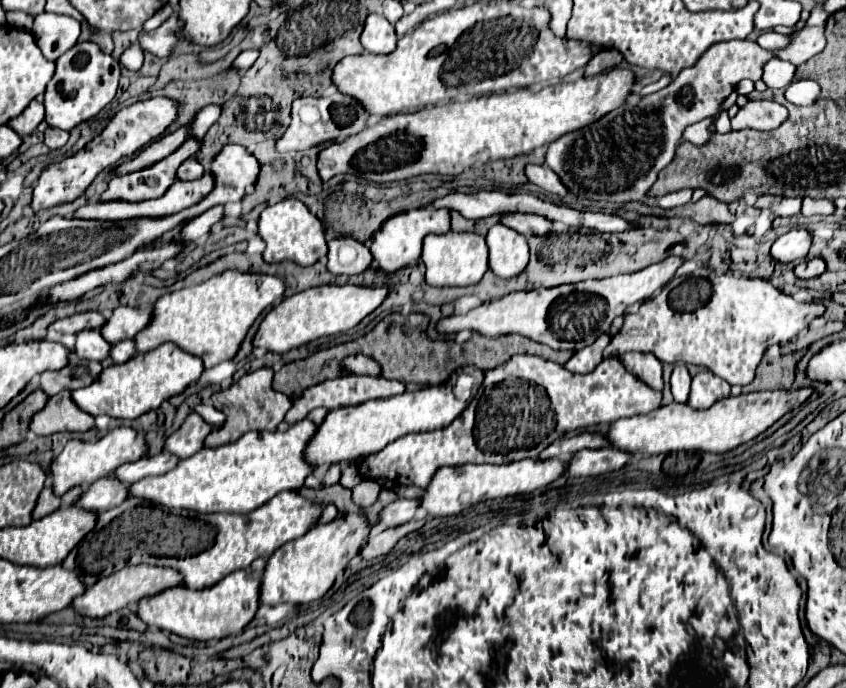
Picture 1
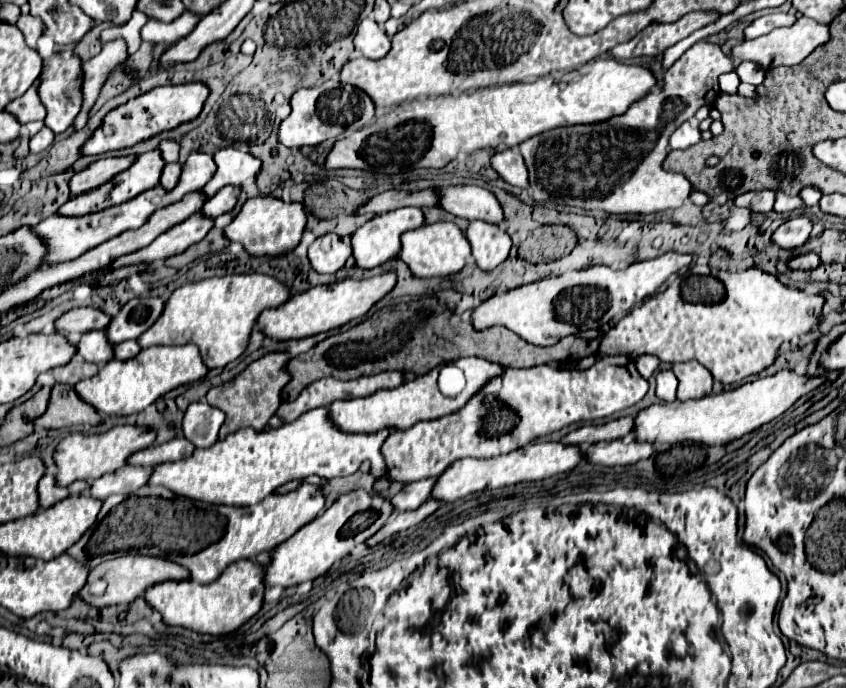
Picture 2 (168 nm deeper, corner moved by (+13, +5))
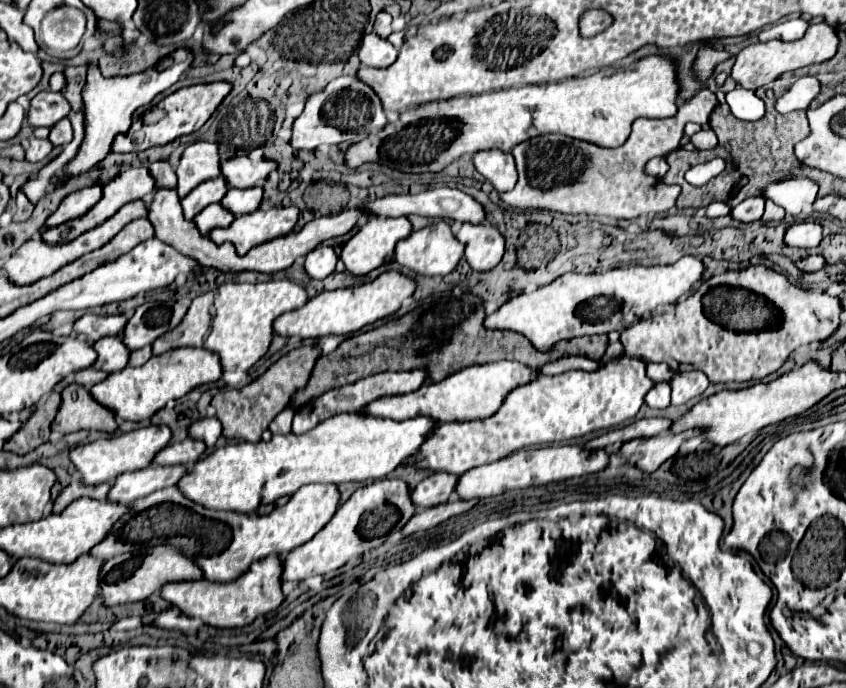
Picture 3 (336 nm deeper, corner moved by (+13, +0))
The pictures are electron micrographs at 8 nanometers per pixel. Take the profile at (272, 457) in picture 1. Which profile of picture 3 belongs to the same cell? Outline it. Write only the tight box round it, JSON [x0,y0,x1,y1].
[178,412,436,512]

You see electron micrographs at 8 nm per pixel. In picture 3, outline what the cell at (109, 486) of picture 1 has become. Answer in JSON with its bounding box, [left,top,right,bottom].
[108,464,190,504]

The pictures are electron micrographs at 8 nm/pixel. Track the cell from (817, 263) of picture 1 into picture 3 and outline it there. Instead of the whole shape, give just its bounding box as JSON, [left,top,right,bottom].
[796,256,826,272]

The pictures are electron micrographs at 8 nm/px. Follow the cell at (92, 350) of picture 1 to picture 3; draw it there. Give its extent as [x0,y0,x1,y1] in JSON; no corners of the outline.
[94,336,130,374]

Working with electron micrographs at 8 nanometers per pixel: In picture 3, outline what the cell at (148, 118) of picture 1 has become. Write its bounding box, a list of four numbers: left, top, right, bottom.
[112,82,232,152]

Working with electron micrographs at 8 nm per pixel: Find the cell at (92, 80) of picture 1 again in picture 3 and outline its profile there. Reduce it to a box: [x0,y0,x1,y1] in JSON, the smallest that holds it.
[50,118,72,146]

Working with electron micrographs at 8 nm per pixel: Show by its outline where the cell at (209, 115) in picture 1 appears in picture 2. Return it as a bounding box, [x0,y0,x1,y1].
[160,139,180,163]

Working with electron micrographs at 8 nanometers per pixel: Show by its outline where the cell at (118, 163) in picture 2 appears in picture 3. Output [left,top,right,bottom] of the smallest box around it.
[40,186,102,234]

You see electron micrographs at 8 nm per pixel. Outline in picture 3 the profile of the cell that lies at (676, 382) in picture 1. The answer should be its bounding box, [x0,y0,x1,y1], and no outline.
[644,382,670,408]

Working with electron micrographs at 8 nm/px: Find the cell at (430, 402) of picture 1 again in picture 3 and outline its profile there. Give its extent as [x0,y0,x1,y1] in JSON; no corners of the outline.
[364,356,598,424]

